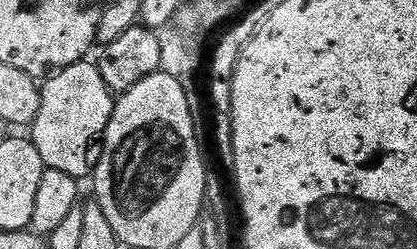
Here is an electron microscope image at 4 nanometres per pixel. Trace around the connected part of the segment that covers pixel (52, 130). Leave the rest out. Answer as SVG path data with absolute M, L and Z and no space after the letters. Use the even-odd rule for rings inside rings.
M94 60L78 61L48 76L41 85L41 111L37 111L37 119L29 126L29 139L41 151L44 166L65 171L65 175L76 179L90 178L93 165L87 160L91 157L91 144L98 142L107 130L115 102Z

